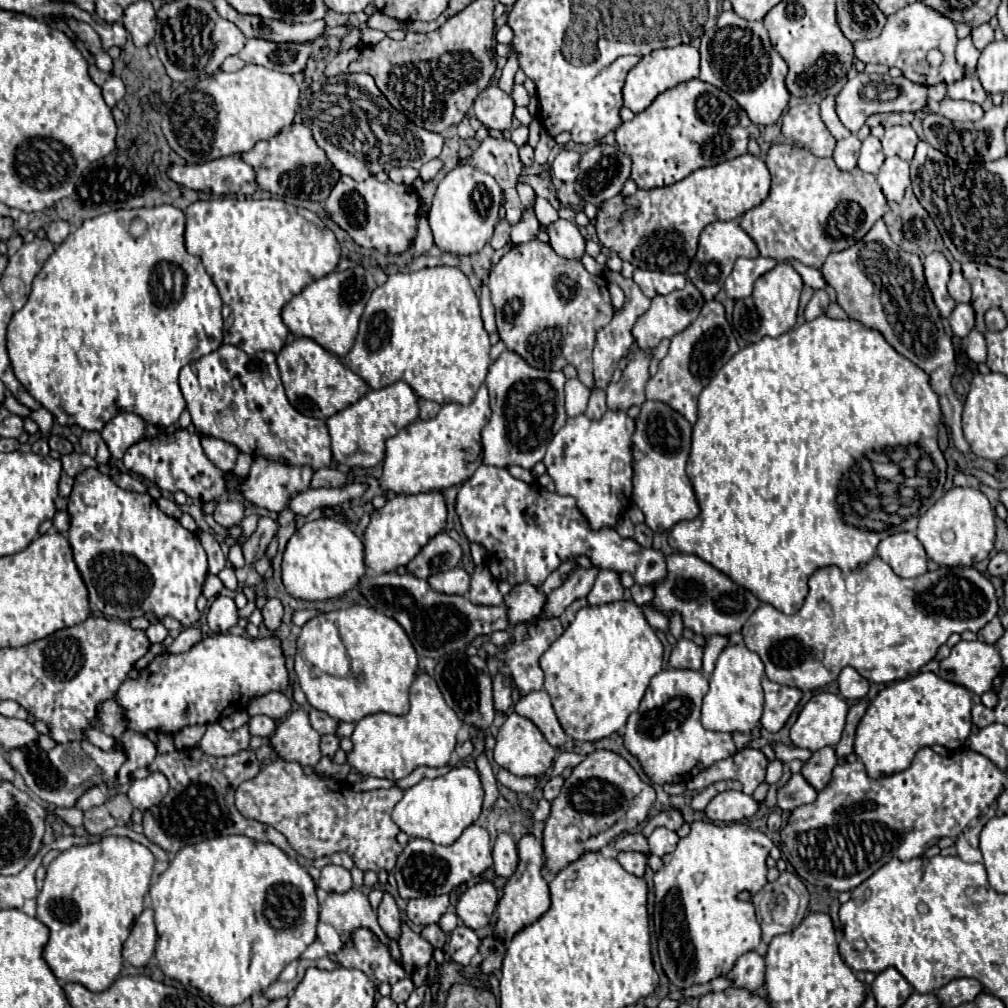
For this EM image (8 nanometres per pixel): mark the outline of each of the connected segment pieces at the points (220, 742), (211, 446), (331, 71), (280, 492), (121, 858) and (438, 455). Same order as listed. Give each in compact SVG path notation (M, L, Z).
M218 722L208 724L208 730L202 736L202 740L196 744L196 748L204 750L204 754L212 754L212 756L230 756L240 750L246 750L246 748L250 748L248 726L244 724L242 728L228 732Z
M202 436L202 446L206 456L222 470L232 470L238 458L238 450L236 446L220 440L220 438L212 438L212 436Z
M352 46L350 50L340 52L332 62L328 62L328 66L326 66L326 76L344 74L344 72L348 70L348 64L358 56L358 52L360 52L360 46Z
M258 458L252 464L248 480L242 484L242 496L270 512L282 512L288 498L308 490L314 468L292 466L280 460Z
M108 836L88 846L72 846L48 866L44 888L38 894L36 918L50 930L42 956L56 978L78 982L92 992L104 992L112 986L122 970L122 944L128 938L134 920L144 910L144 894L148 892L152 866L154 856L146 846L118 836Z
M482 384L476 398L468 404L444 404L436 418L414 420L386 442L382 488L396 494L420 494L444 490L468 480L480 464L480 430L490 418L488 388Z

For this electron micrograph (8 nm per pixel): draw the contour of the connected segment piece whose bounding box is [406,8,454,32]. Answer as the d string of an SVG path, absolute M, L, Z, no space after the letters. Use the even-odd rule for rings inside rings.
M450 8L446 10L446 12L442 12L440 14L440 18L438 20L434 20L434 22L408 22L408 26L406 26L406 30L410 30L410 32L430 32L430 30L436 30L444 20L448 20L448 16L452 16L454 12L450 12Z

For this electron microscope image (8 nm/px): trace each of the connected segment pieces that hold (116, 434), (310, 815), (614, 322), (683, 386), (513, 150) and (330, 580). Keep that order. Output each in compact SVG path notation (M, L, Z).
M120 412L110 422L104 424L104 430L100 434L112 458L120 460L132 444L136 444L142 438L156 436L156 432L158 430L152 424L146 424L140 416L130 414L130 412Z
M274 760L260 768L260 772L236 788L236 808L244 818L258 820L282 832L288 844L304 858L314 860L334 852L346 852L354 858L360 870L392 870L402 852L396 842L400 828L392 822L392 808L400 802L402 790L392 786L388 790L356 792L348 784L320 778L318 774L304 774L298 762Z
M610 270L606 272L606 278L608 278L610 282L616 282L616 284L624 290L624 294L626 294L626 304L624 304L622 310L616 310L616 314L614 314L614 318L608 322L608 326L604 326L604 328L600 328L600 330L596 332L596 342L594 342L594 352L592 352L594 388L596 388L596 390L604 390L604 388L610 384L610 380L612 380L616 368L618 368L618 360L624 358L624 356L628 356L628 348L634 344L632 326L634 326L634 322L638 320L638 316L644 314L644 312L648 310L648 306L650 306L650 300L642 294L642 290L634 284L632 278L630 278L630 280L628 280L628 278L622 278L620 272L610 272Z
M710 300L702 306L700 316L686 330L676 334L670 342L668 354L660 360L658 372L648 380L646 398L662 400L676 412L680 412L690 424L696 422L696 402L702 388L712 380L716 370L738 352L736 338L724 316L724 306L716 300Z
M486 138L472 156L460 163L460 165L464 164L488 172L490 176L496 178L500 188L506 192L506 220L510 224L518 222L522 214L522 204L516 194L516 182L518 176L522 174L522 162L516 144L508 138L504 140Z
M318 518L298 528L286 544L282 582L290 596L300 600L330 600L352 590L364 576L364 544L350 526L334 518Z

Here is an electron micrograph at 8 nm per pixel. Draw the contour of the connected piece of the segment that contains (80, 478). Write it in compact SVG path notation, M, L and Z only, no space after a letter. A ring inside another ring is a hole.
M94 468L76 476L74 490L68 498L70 530L68 540L74 552L74 562L88 588L88 600L104 616L132 620L136 616L174 616L184 628L198 622L200 612L196 600L202 594L202 582L208 572L206 552L198 536L186 530L176 518L166 516L148 494L136 494L118 488L110 476Z

